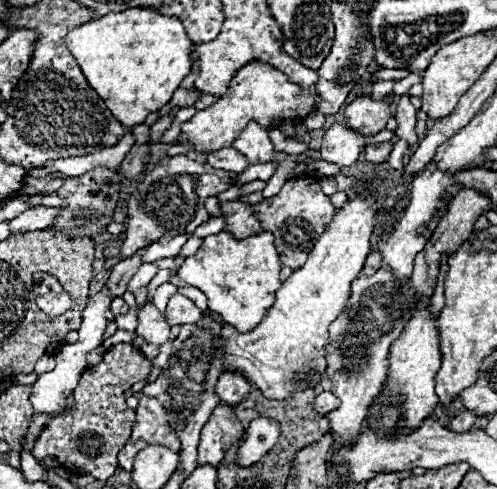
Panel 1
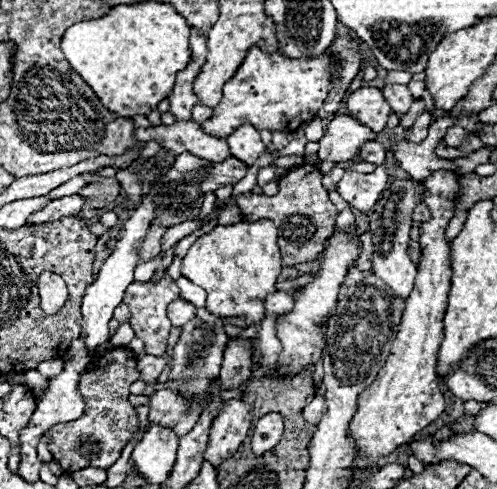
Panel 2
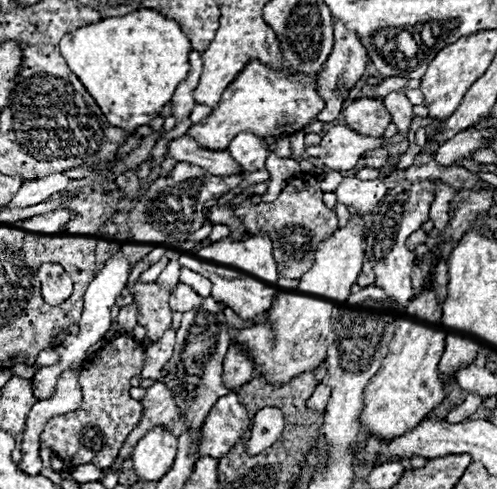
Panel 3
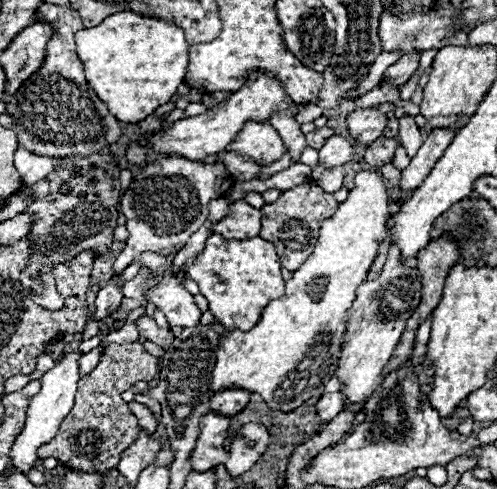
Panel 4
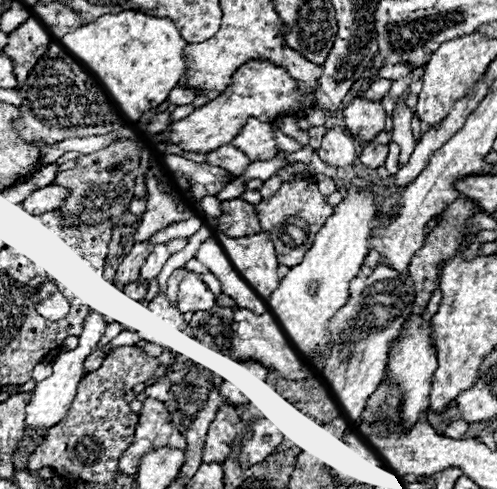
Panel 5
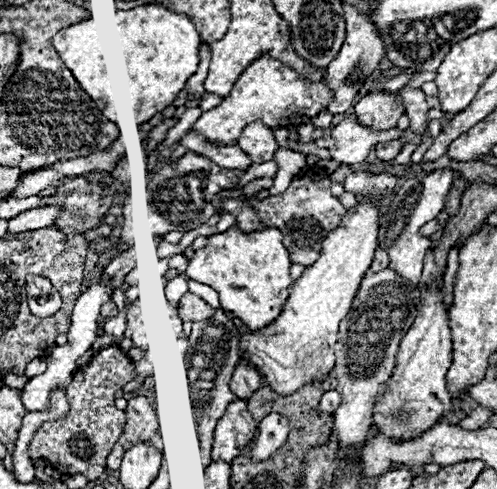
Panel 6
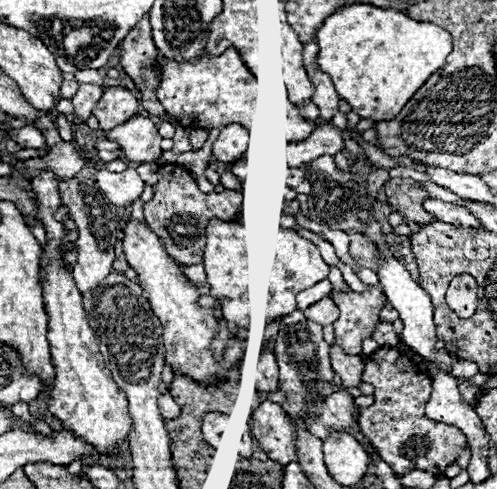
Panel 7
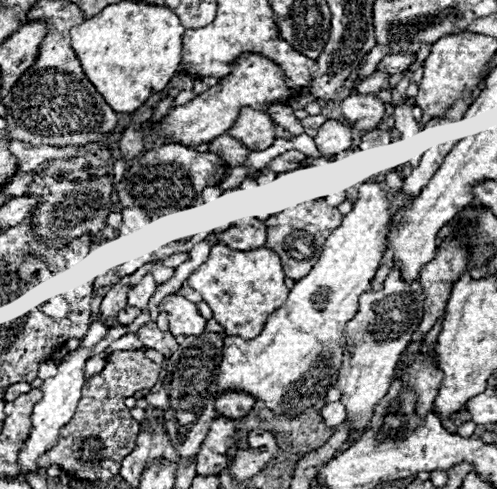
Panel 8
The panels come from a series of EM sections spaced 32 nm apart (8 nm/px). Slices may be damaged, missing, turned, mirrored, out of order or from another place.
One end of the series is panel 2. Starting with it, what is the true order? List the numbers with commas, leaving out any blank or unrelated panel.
2, 7, 3, 6, 1, 5, 8, 4

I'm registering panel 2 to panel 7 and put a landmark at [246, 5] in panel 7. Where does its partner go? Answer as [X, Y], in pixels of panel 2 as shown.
[240, 6]

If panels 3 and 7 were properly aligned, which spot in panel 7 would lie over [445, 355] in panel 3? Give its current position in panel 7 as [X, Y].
[49, 369]

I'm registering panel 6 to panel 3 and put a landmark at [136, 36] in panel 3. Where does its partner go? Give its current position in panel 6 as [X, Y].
[146, 28]

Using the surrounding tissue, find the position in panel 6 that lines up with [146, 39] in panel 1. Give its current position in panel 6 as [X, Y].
[155, 37]

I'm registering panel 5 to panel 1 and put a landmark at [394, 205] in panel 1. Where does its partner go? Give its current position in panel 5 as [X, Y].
[388, 209]

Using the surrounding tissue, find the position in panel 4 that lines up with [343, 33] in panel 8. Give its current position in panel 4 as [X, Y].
[348, 44]

